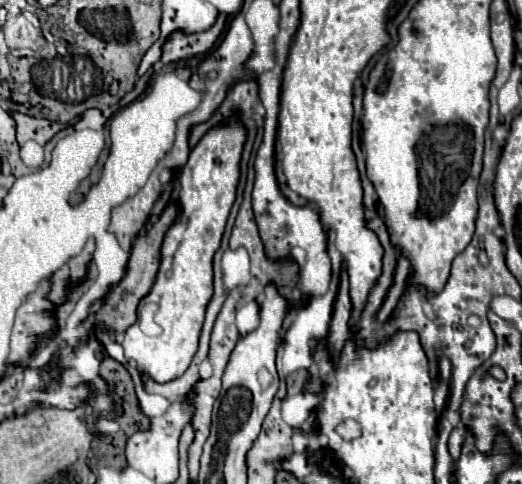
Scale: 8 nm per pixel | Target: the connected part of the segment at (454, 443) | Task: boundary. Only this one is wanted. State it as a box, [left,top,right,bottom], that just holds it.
[447,428,469,460]

